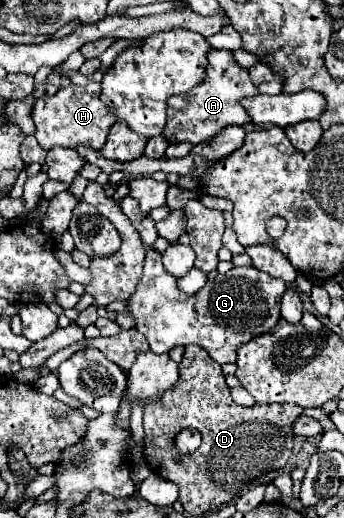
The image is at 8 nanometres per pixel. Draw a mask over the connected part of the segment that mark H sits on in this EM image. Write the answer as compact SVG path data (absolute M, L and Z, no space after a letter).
M66 79L66 85L62 86L62 89L56 91L56 95L36 99L32 109L32 119L36 125L34 137L38 139L42 149L50 149L56 145L76 147L78 143L86 143L94 149L102 149L110 127L116 123L116 117L100 101L98 83L79 86L74 85L69 79Z

